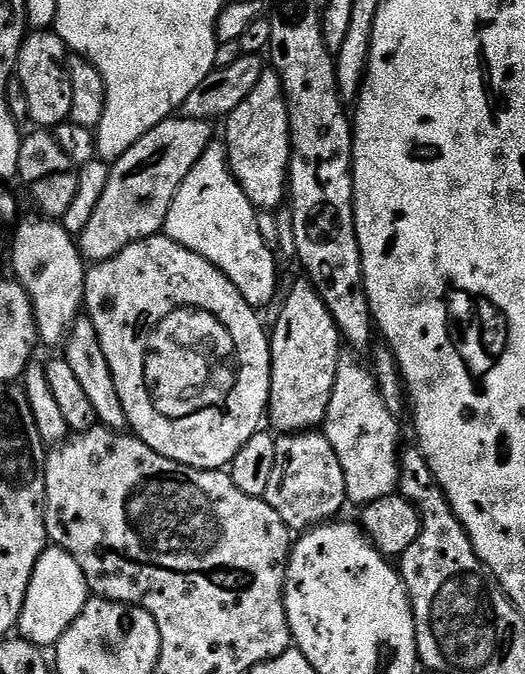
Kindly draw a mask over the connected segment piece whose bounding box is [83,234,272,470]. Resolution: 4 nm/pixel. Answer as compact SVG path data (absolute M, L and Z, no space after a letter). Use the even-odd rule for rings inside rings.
M163 234L148 236L145 240L139 240L130 246L126 246L116 256L111 256L109 260L102 260L93 263L91 267L87 269L84 277L83 307L86 309L87 319L91 320L92 325L94 326L94 330L96 331L96 341L100 344L100 349L104 355L104 361L108 364L108 369L112 375L112 381L116 387L116 393L124 407L124 419L127 427L131 429L136 439L141 440L146 446L150 446L150 450L154 450L159 454L159 456L170 458L174 462L184 464L188 468L198 468L201 470L224 470L231 465L232 459L238 454L238 450L242 450L242 446L246 446L246 442L250 442L252 435L254 435L255 432L261 431L262 421L265 419L268 410L268 395L270 394L270 382L272 381L272 346L270 343L270 336L266 331L266 324L263 319L259 320L259 322L246 322L246 324L242 324L242 326L236 326L236 328L242 328L242 330L238 330L238 332L242 332L242 334L238 336L238 338L240 338L238 342L240 342L240 346L242 346L242 348L238 348L238 354L240 354L240 360L236 360L236 362L238 362L238 364L236 364L236 380L238 380L238 384L236 384L236 390L234 390L234 394L230 396L230 402L228 402L228 408L230 408L230 410L198 412L198 416L194 416L194 418L188 418L188 420L182 420L182 422L174 422L174 424L172 424L172 422L168 422L168 420L160 418L160 416L152 410L152 406L148 404L148 396L146 396L144 386L142 386L142 370L140 370L140 358L142 358L142 342L140 342L140 336L142 336L142 330L148 326L146 322L154 322L154 320L158 320L158 318L160 318L164 312L168 312L176 302L178 302L178 304L184 304L184 302L188 302L188 304L200 304L200 306L208 308L208 310L216 312L220 318L224 318L224 316L226 316L226 318L230 318L230 320L250 320L257 311L257 309L250 307L246 302L246 298L242 298L242 294L238 294L238 286L234 286L234 282L230 282L230 278L226 278L226 274L222 274L222 270L218 270L210 262L206 262L206 258L202 258L198 254L194 254L190 250L186 250L181 244L174 242L170 237Z

